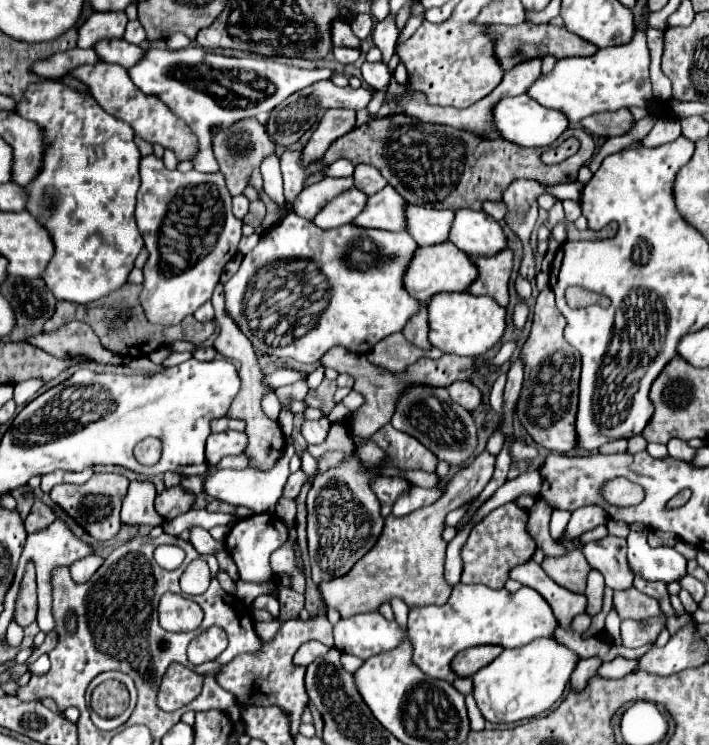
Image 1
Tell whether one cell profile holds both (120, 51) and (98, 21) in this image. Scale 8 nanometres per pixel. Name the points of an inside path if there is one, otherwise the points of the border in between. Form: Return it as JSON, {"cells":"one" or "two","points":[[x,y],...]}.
{"cells":"two","points":[[95,49],[95,46],[99,42],[105,40],[114,40],[115,38],[123,38]]}

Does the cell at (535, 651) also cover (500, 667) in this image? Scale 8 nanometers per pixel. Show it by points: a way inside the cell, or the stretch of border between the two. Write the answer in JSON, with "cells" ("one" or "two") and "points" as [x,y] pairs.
{"cells":"one","points":[[517,663]]}

